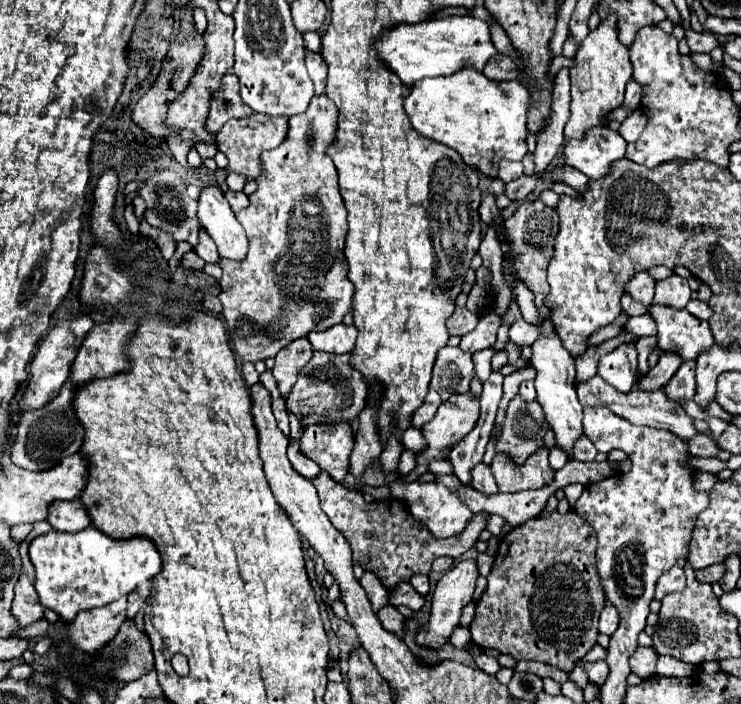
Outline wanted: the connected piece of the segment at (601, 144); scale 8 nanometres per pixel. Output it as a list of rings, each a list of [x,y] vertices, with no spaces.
[[[593,127],[583,139],[569,139],[563,145],[563,157],[569,167],[579,169],[589,179],[607,175],[609,165],[625,155],[627,141],[609,127]]]

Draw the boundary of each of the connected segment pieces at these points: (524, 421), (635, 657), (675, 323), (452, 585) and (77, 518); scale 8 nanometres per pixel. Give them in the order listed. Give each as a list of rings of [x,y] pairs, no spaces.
[[[517,395],[507,407],[497,451],[505,451],[517,463],[523,463],[531,453],[543,447],[543,435],[547,429],[549,425],[545,425],[541,405],[537,401],[525,403]]]
[[[637,647],[635,653],[629,657],[631,671],[643,679],[655,673],[655,661],[657,661],[657,653],[653,647]]]
[[[651,305],[649,315],[657,323],[657,345],[663,351],[675,351],[683,361],[697,359],[697,355],[713,345],[709,323],[693,317],[687,309],[669,309]]]
[[[465,559],[465,561],[459,561],[453,569],[449,569],[437,581],[437,587],[435,587],[435,593],[433,593],[433,605],[431,605],[431,619],[417,633],[417,643],[419,645],[427,645],[427,647],[435,647],[437,649],[437,647],[441,647],[445,643],[445,639],[451,637],[453,629],[459,625],[461,609],[473,599],[473,591],[475,591],[477,579],[479,579],[477,561],[475,559]]]
[[[79,499],[53,501],[53,505],[49,505],[47,521],[55,531],[63,531],[63,533],[77,533],[91,525],[91,519]]]

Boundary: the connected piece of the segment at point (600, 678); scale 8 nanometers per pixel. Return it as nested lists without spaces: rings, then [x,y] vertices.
[[[595,661],[595,663],[583,663],[583,669],[587,673],[587,679],[591,683],[597,683],[597,685],[603,685],[607,675],[609,675],[609,667],[605,661]]]

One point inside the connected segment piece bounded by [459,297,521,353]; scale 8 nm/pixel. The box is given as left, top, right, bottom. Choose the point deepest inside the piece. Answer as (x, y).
(483, 335)

